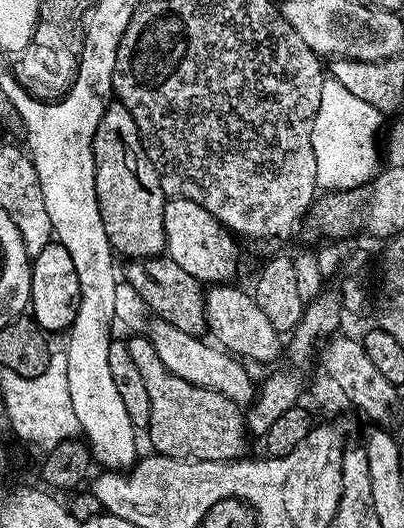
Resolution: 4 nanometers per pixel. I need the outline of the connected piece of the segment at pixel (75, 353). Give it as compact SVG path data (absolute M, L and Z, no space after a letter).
M79 51L77 90L71 87L56 103L37 100L35 107L31 107L29 101L21 101L19 115L29 137L27 152L39 175L39 187L43 187L51 227L56 240L67 247L67 255L71 255L71 263L75 263L75 275L79 275L79 307L73 324L67 330L69 342L63 346L71 408L79 419L81 437L93 453L94 462L105 471L128 471L139 457L139 430L124 410L123 399L115 388L115 379L111 379L111 363L107 360L117 320L115 287L119 280L119 265L117 269L107 231L103 231L95 191L93 154L93 136L113 97L116 54Z

